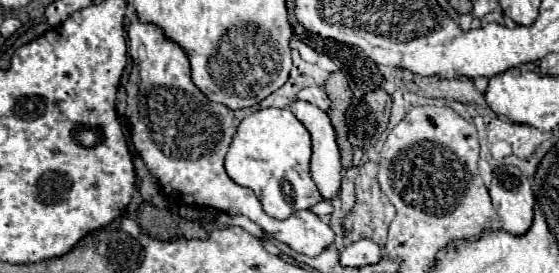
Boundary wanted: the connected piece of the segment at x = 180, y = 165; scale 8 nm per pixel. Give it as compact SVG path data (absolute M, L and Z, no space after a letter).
M139 19L129 23L127 37L129 37L129 55L133 59L133 69L131 69L129 83L125 89L127 89L127 119L131 121L131 127L133 127L131 129L133 131L133 145L139 151L139 155L143 157L147 169L157 177L165 195L175 197L175 199L189 203L189 205L207 205L207 207L225 211L229 215L245 215L251 221L255 221L265 233L269 233L277 241L289 245L293 251L303 253L307 257L315 257L327 245L331 245L335 239L335 233L329 229L329 225L325 225L311 211L293 213L285 221L269 217L267 213L263 213L259 199L255 197L255 193L251 193L251 189L235 185L227 177L225 167L223 167L223 159L225 159L229 143L235 135L237 123L225 105L209 101L195 87L195 83L191 81L191 67L189 67L189 59L187 59L185 51L175 41L167 39L159 25L143 23Z

